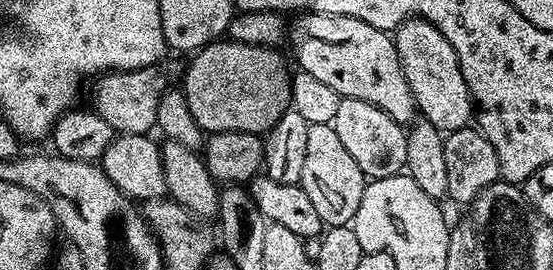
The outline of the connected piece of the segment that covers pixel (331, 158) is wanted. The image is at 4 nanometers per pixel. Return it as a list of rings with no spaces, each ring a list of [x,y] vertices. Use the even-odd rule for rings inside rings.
[[[310,124],[301,185],[316,214],[320,214],[323,225],[335,228],[350,224],[356,210],[360,210],[360,198],[364,198],[367,183],[368,177],[360,170],[360,166],[356,166],[348,149],[340,143],[333,124]]]

